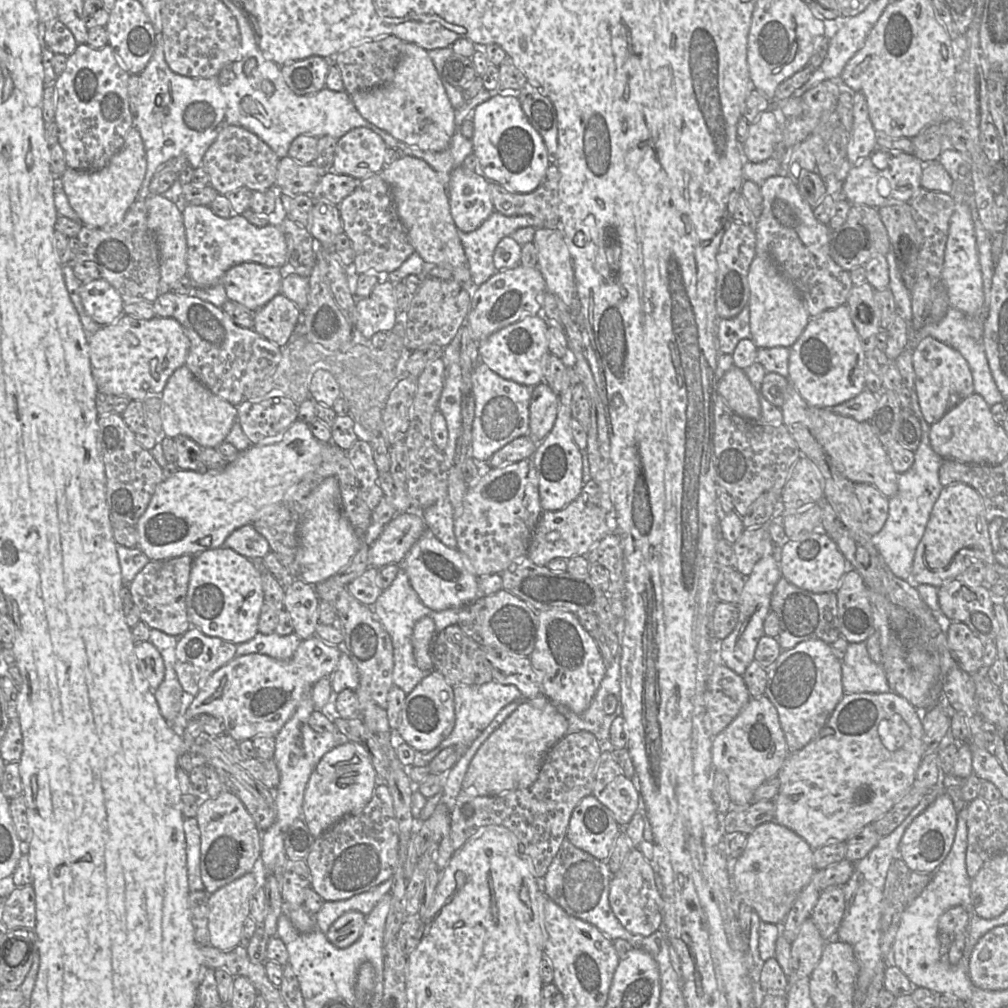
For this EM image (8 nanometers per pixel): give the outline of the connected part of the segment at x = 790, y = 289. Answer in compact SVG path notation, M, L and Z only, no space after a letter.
M756 255L748 271L750 339L759 348L790 348L799 338L810 315L793 284L767 255Z

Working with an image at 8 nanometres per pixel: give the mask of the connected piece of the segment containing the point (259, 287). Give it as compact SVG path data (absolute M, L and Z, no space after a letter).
M244 262L231 267L221 284L229 301L256 312L281 292L284 269Z

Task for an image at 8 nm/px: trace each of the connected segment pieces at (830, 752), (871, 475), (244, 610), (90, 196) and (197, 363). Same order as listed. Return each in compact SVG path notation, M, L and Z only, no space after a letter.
M892 691L887 693L844 693L843 697L836 705L834 711L818 734L802 749L797 752L790 753L780 768L777 774L777 777L780 780L780 788L777 796L773 800L776 807L774 821L795 832L815 850L830 842L846 842L851 836L861 831L861 829L866 825L869 825L881 818L908 792L914 784L916 771L924 756L921 713L922 711L914 708L905 698Z
M810 407L810 419L816 439L845 478L854 484L874 485L887 498L897 493L899 474L894 470L884 446L874 434L869 422L858 422L829 408L815 407Z
M226 546L207 549L194 556L186 597L187 615L191 626L199 628L205 635L219 637L236 645L241 644L258 633L263 603L260 572L252 560Z
M133 125L126 134L121 149L111 158L108 165L100 170L78 170L67 167L62 175L62 185L70 206L78 214L80 223L100 229L111 228L119 224L132 204L138 199L138 193L147 169L146 150L141 134Z
M159 293L153 306L155 316L174 318L188 337L190 347L185 366L213 394L235 407L244 401L245 389L256 381L270 377L281 360L282 347L254 329L236 325L221 307L193 294Z

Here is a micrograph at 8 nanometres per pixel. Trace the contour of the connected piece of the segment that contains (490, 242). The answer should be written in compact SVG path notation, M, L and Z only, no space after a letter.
M494 210L474 231L458 230L474 289L497 271L493 264L493 253L502 238L522 227L532 226L536 229L543 225L543 221L530 215L506 216Z

